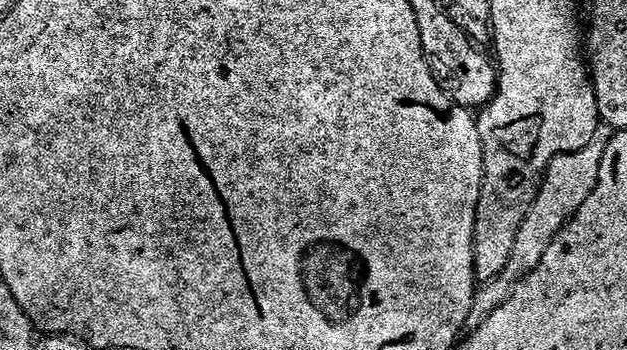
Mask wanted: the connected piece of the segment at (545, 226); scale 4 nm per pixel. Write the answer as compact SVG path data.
M590 145L578 152L562 152L549 161L543 169L543 174L537 185L535 194L527 205L527 211L521 226L517 228L516 240L513 242L512 252L505 264L504 271L490 283L475 293L477 305L488 304L495 306L505 302L519 279L536 268L542 260L543 251L551 240L557 236L569 216L577 211L579 205L586 200L587 194L594 188L598 180L599 162L602 160L602 151L597 145Z

